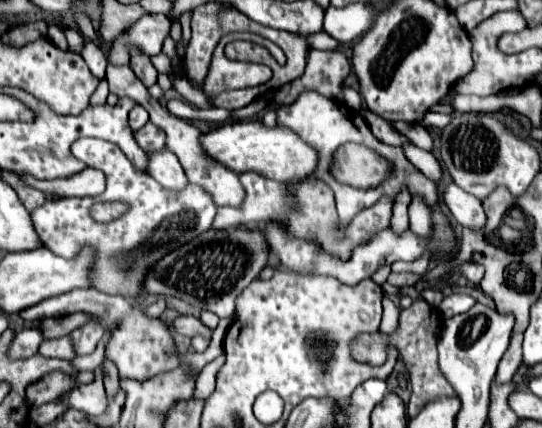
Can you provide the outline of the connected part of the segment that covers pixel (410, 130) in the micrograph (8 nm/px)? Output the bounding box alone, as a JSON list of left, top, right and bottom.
[392,122,435,151]

